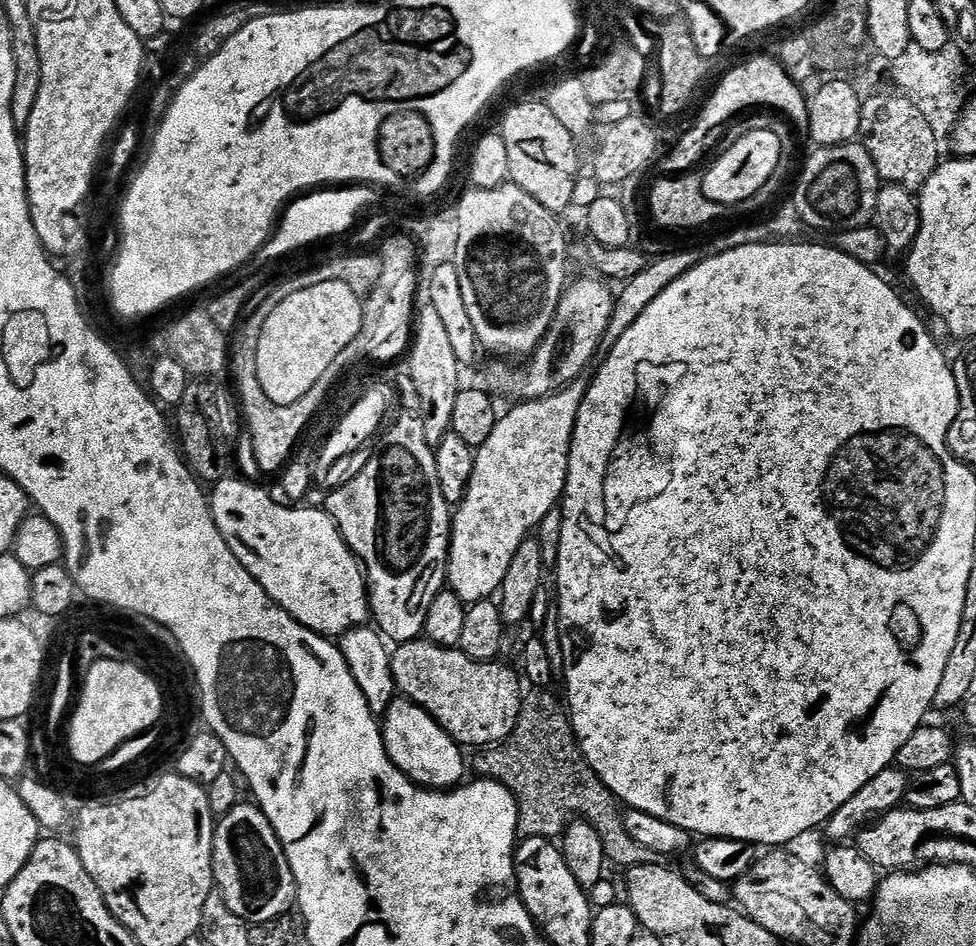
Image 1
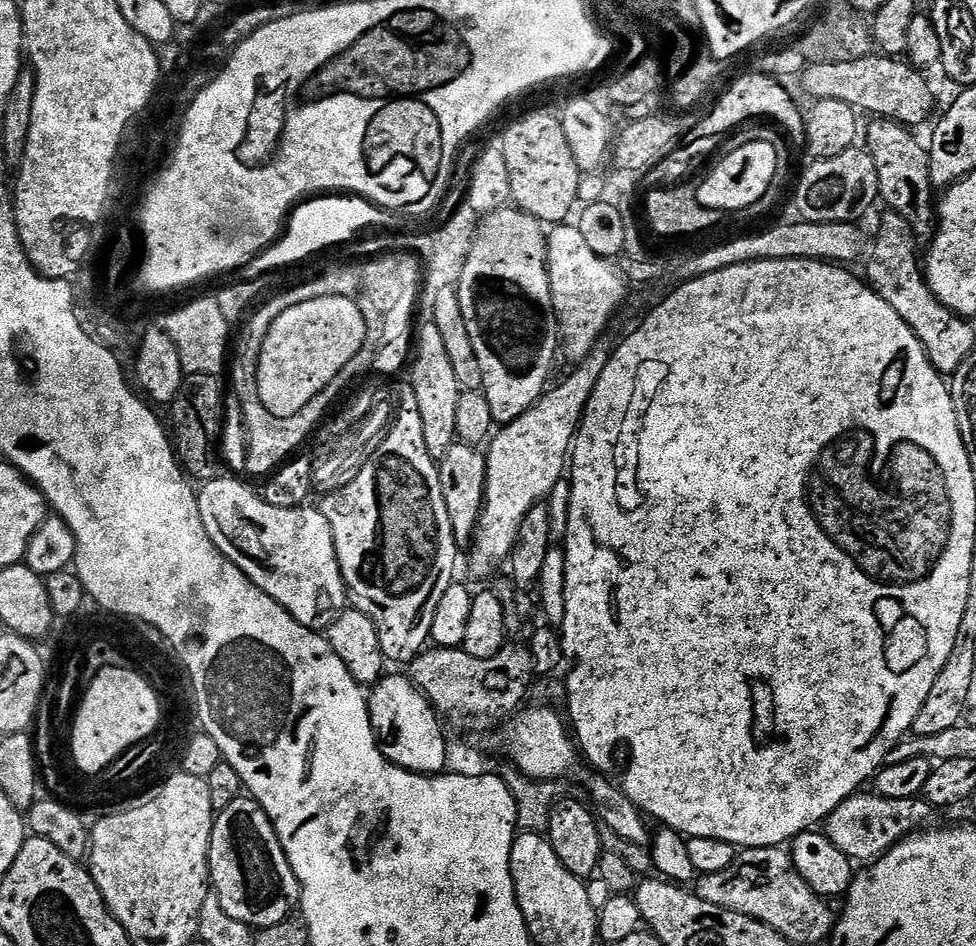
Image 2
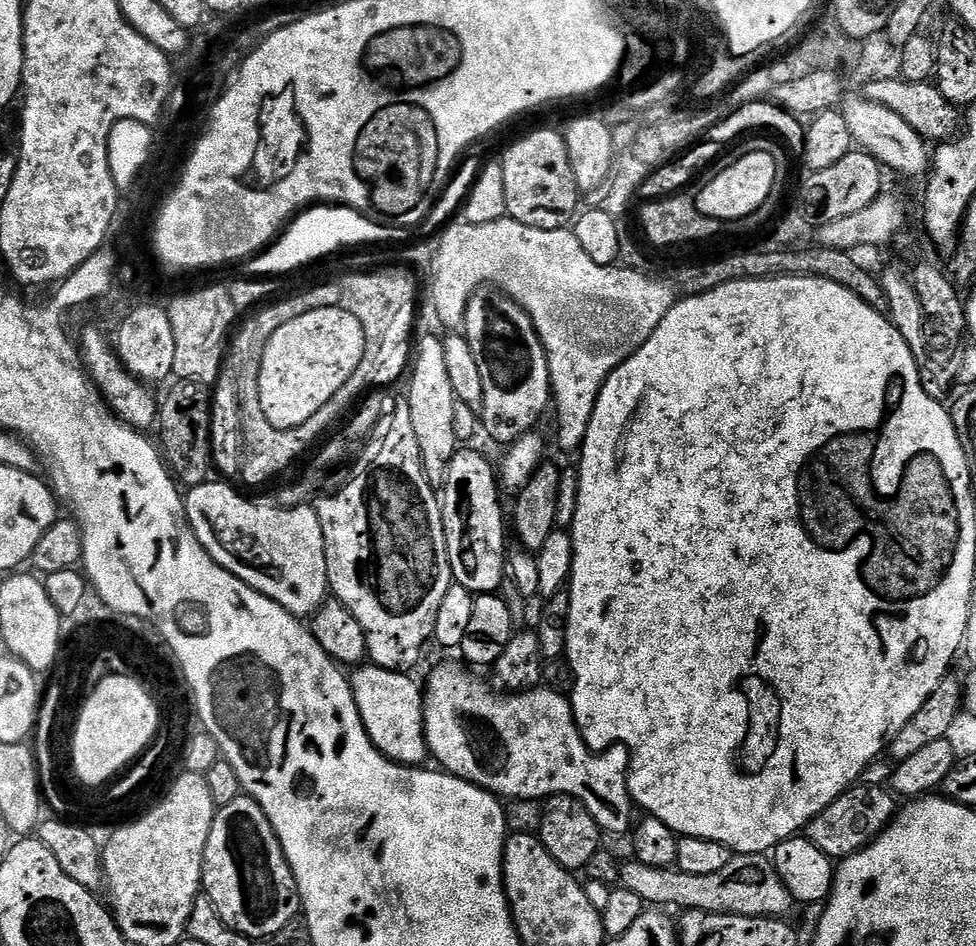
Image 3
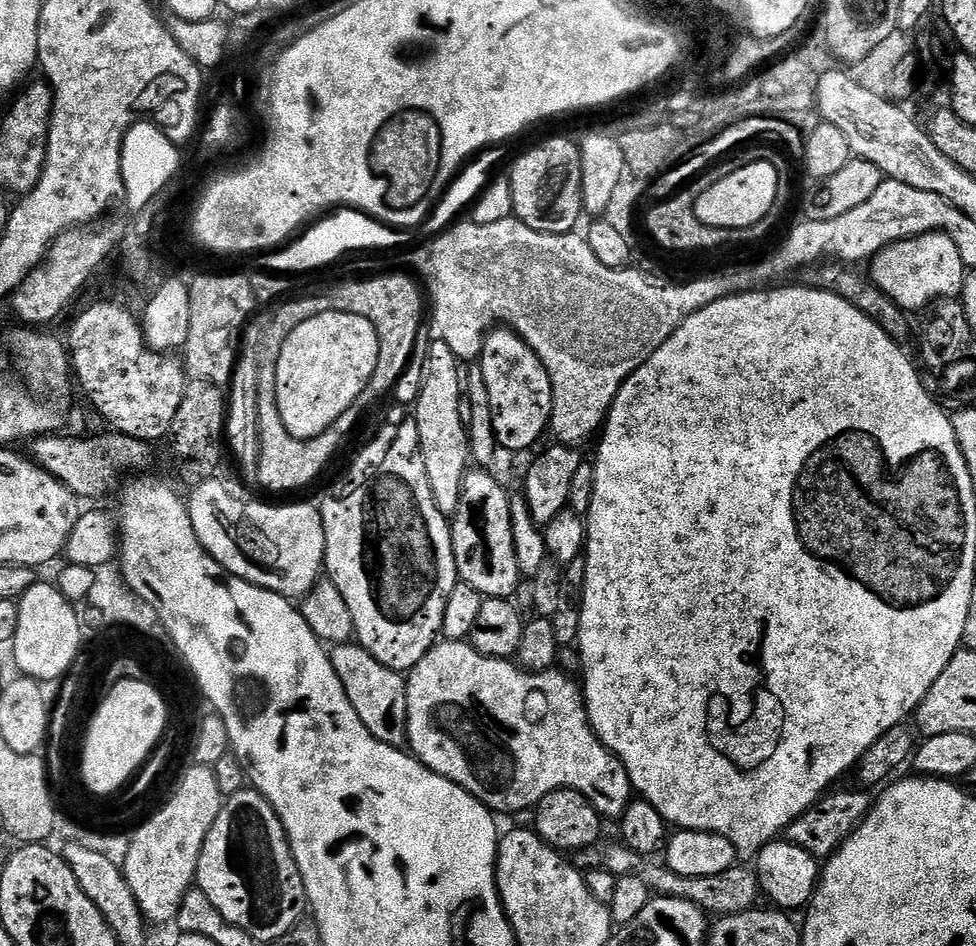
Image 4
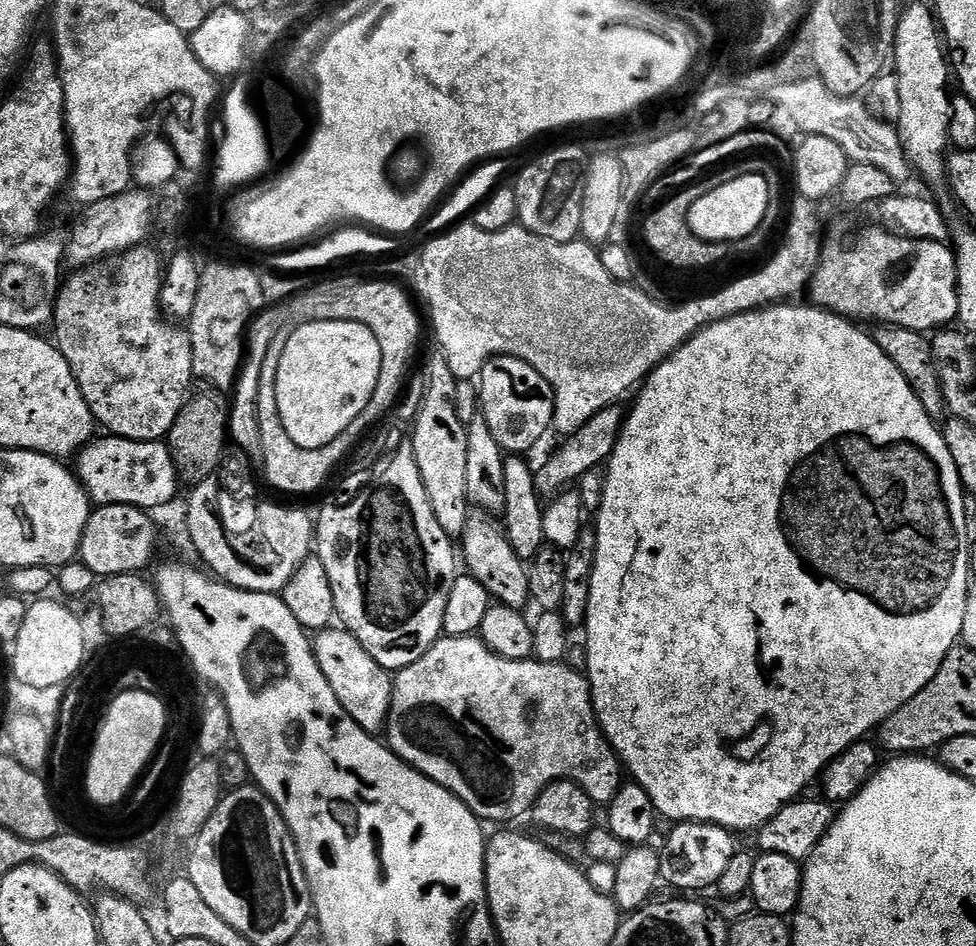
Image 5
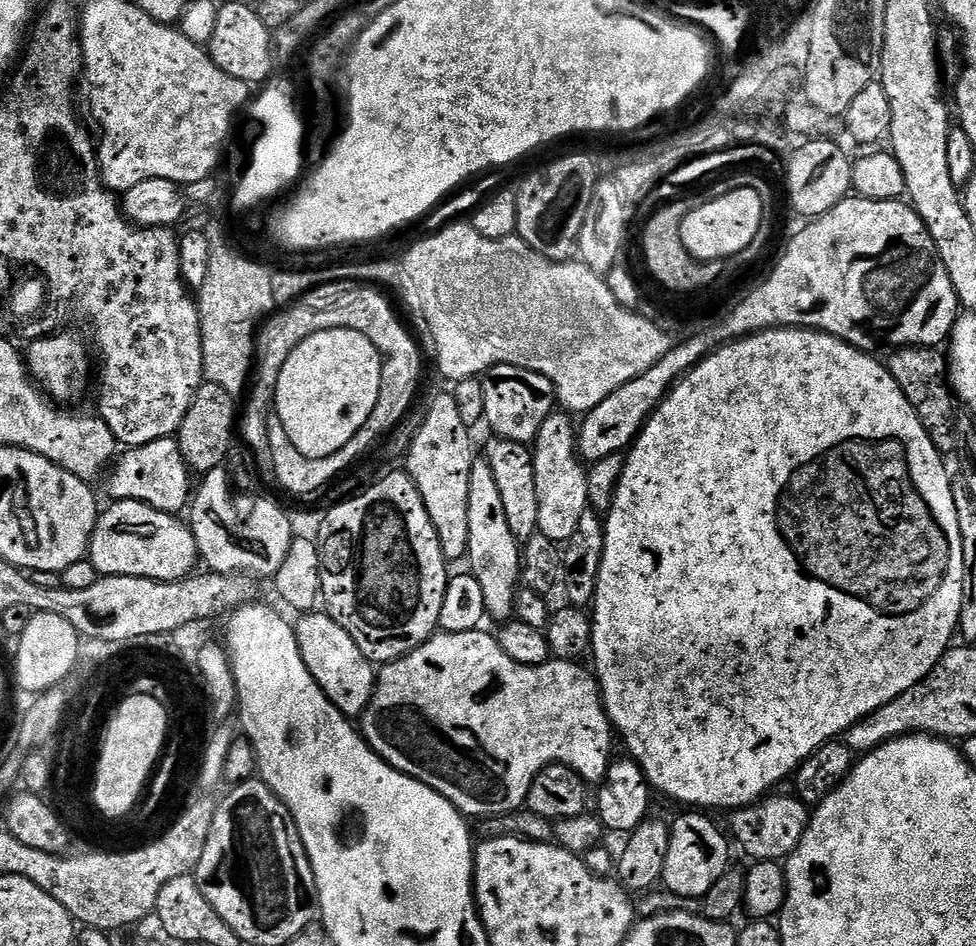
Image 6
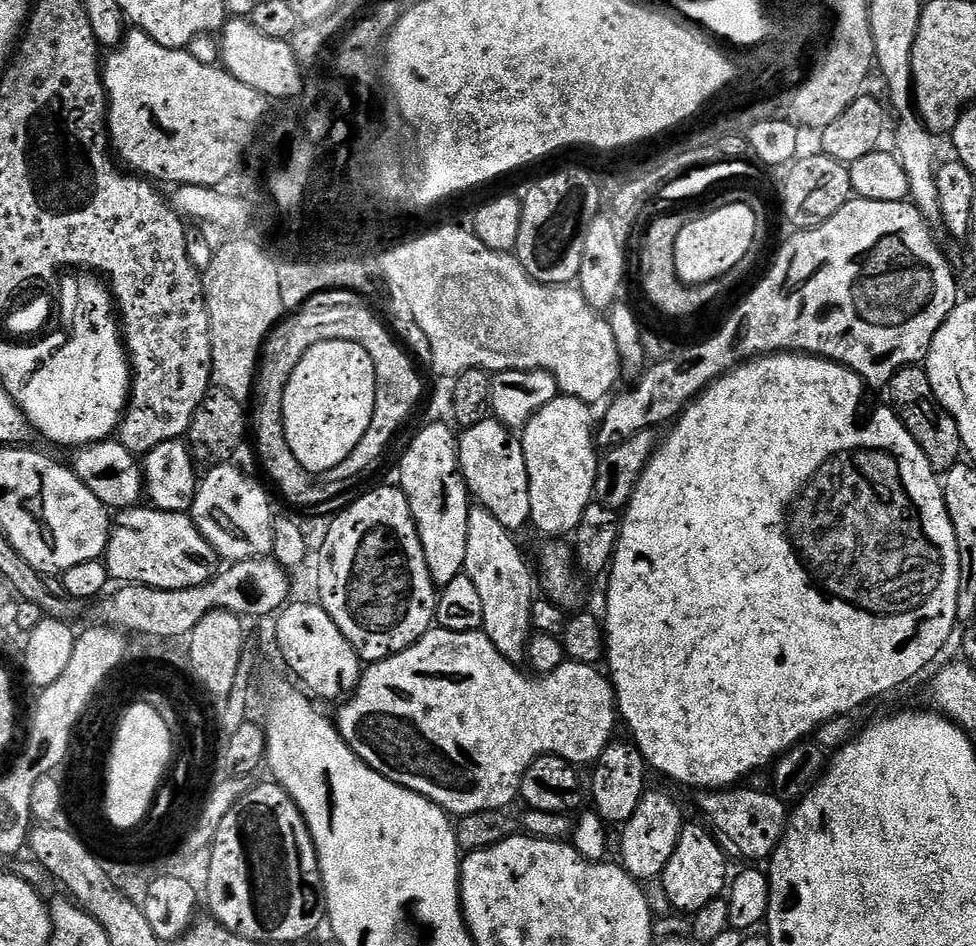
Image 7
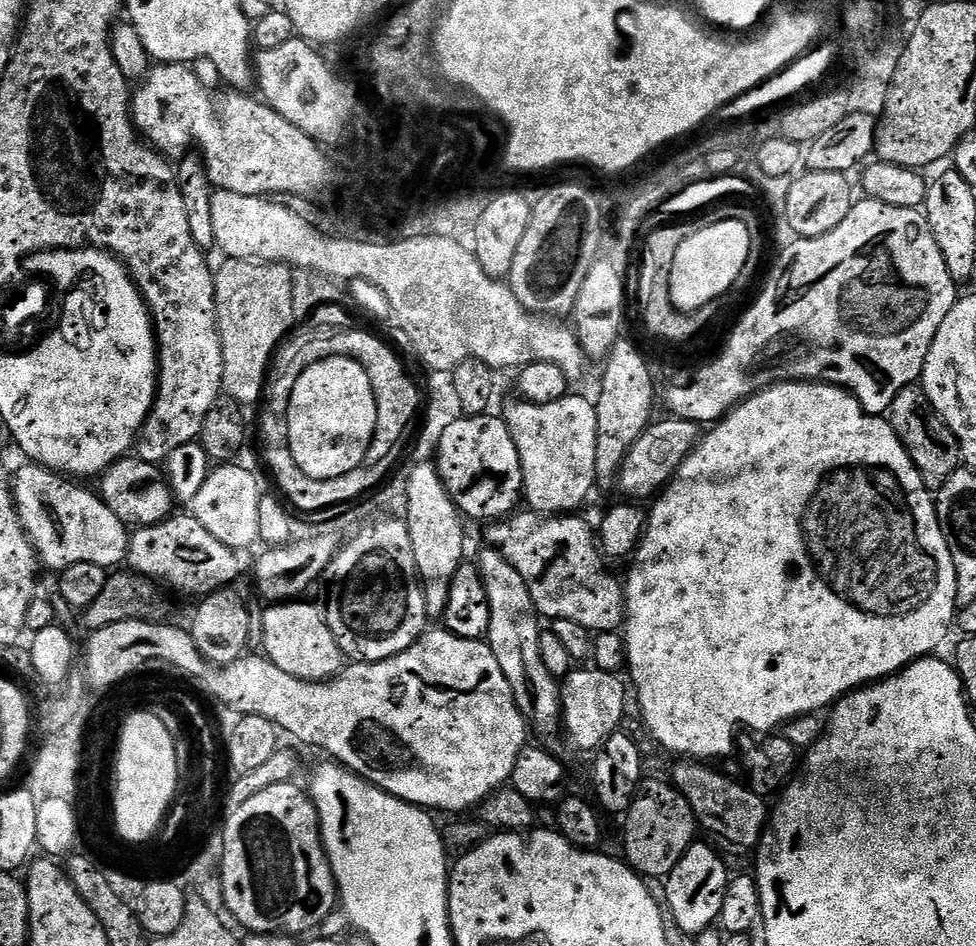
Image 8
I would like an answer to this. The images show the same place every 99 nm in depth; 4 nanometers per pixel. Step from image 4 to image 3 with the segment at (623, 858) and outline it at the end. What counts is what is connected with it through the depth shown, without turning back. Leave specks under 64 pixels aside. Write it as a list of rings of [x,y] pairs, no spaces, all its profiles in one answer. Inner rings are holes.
[[[733,855],[722,870],[715,874],[686,874],[679,868],[655,868],[629,859],[620,865],[619,887],[638,894],[645,905],[659,906],[664,910],[687,910],[689,912],[713,912],[723,916],[767,916],[784,918],[794,908],[792,896],[786,890],[782,878],[778,878],[776,866],[767,855]]]

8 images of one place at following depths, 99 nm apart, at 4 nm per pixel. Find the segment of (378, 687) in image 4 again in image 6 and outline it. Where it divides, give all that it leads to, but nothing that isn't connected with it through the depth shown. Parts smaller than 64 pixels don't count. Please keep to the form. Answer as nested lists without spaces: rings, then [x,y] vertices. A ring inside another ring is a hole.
[[[324,610],[305,612],[295,621],[296,641],[306,662],[306,670],[318,682],[318,686],[330,698],[330,702],[343,716],[359,718],[364,715],[364,707],[370,702],[372,690],[376,687],[377,669],[372,661],[358,650],[358,642],[334,622],[334,618]]]

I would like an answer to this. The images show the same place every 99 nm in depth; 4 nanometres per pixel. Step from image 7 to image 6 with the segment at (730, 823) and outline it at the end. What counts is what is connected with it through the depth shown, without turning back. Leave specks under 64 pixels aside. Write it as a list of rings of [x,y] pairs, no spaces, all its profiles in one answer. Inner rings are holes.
[[[792,794],[776,795],[761,798],[755,804],[747,804],[745,808],[735,809],[731,813],[731,839],[735,843],[737,840],[741,850],[746,855],[753,856],[751,859],[756,862],[761,860],[787,861],[791,852],[800,845],[800,839],[808,825],[809,805],[805,804],[803,800],[797,800]]]

